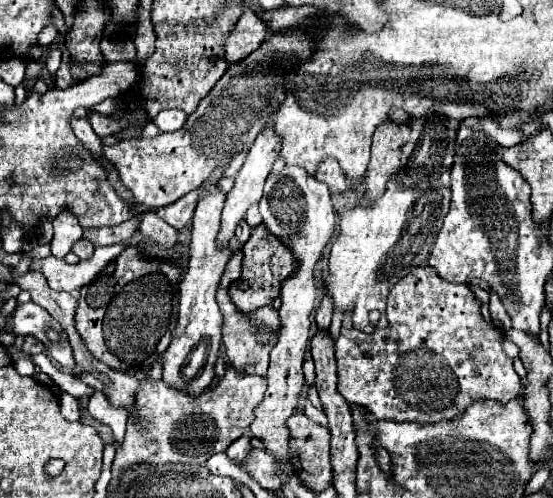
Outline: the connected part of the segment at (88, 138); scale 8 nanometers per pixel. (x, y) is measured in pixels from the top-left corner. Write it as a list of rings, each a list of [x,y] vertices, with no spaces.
[[[73,117],[71,125],[73,125],[75,137],[77,137],[77,139],[83,143],[83,147],[87,147],[87,149],[91,151],[91,155],[95,155],[95,159],[99,159],[99,163],[101,163],[103,143],[101,143],[101,139],[95,135],[95,131],[91,129],[89,121],[87,121],[87,119],[75,119],[75,117]]]

